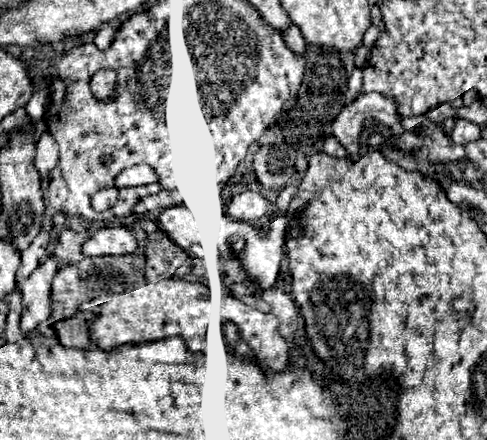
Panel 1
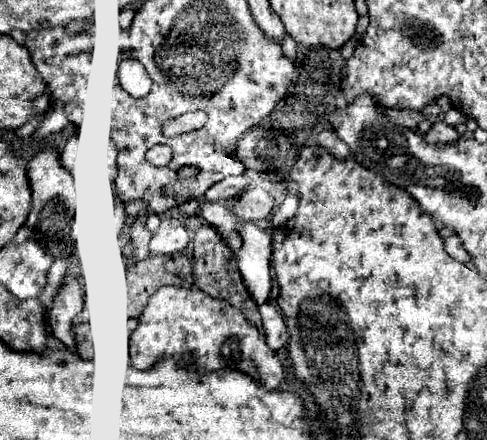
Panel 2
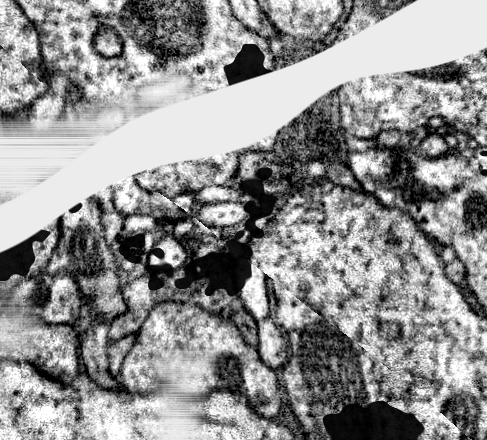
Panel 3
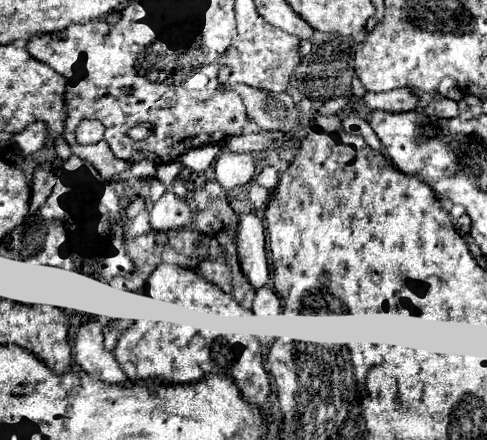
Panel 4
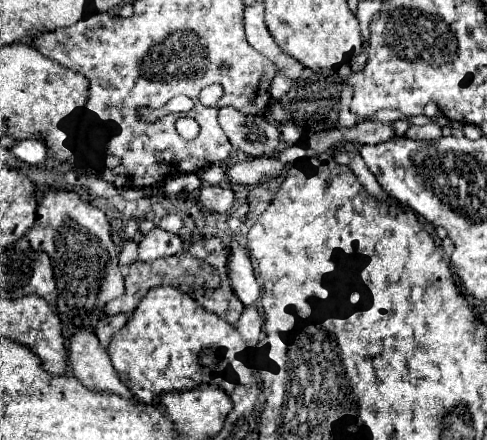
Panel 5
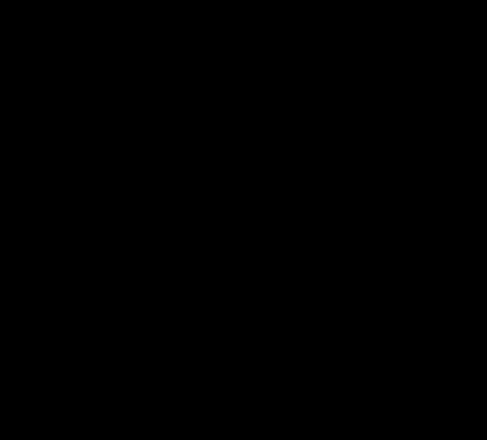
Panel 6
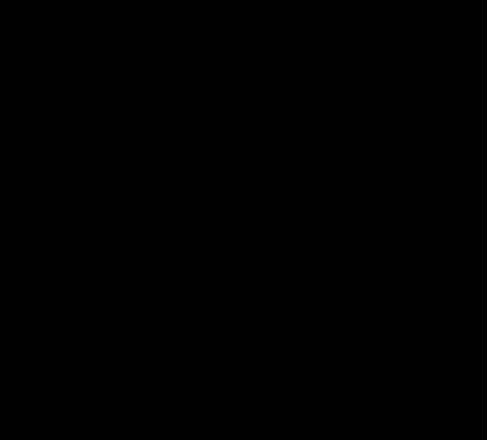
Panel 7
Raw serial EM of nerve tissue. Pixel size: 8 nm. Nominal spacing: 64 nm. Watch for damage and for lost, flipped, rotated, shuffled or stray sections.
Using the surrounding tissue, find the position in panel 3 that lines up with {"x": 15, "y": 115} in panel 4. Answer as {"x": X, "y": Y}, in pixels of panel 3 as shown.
{"x": 22, "y": 92}

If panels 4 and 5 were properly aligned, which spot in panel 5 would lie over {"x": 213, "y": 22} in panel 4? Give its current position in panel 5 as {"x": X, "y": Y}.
{"x": 223, "y": 23}

